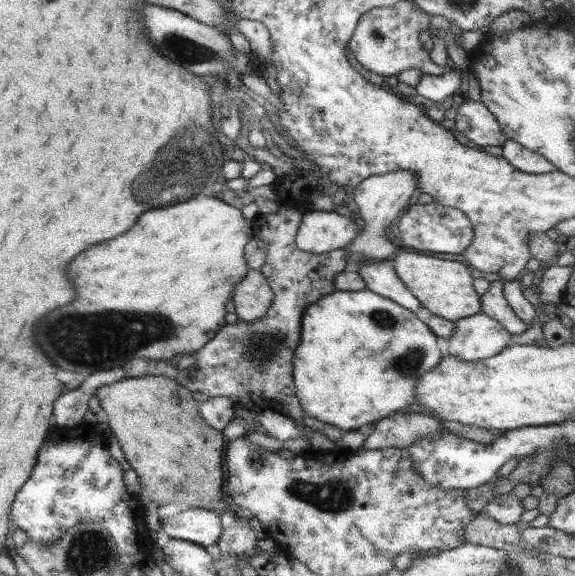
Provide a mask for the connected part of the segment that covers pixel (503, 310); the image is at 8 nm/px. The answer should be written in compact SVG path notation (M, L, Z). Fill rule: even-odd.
M491 281L489 288L480 296L480 312L490 316L511 334L525 331L526 324L511 310L502 291L502 281Z

